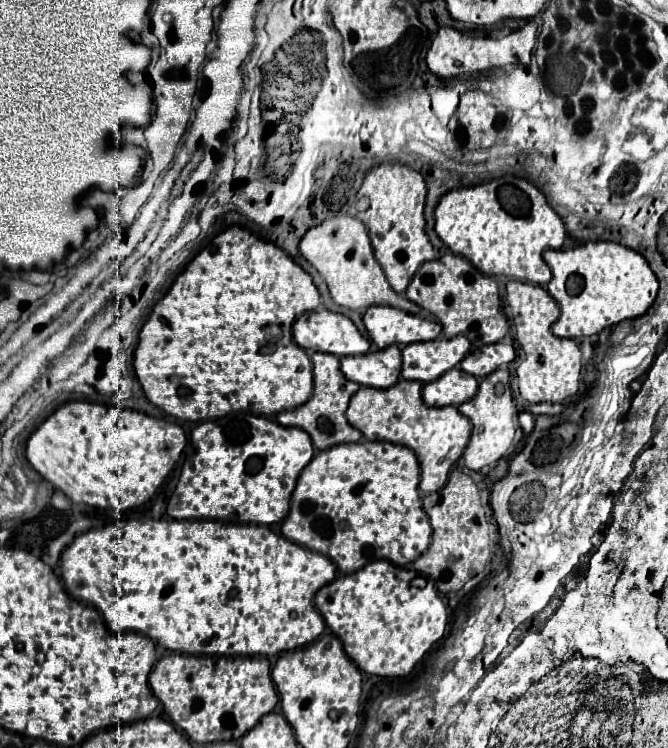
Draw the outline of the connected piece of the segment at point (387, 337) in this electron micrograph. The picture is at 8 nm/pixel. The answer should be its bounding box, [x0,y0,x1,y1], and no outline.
[364,305,442,347]

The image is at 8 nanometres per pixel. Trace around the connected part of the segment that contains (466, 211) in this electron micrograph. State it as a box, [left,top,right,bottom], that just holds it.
[434,175,566,285]

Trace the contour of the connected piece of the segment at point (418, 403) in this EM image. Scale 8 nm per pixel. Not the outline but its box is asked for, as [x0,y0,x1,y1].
[346,379,472,493]

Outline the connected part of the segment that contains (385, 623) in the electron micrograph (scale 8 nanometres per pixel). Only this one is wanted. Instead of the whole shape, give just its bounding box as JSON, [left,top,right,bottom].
[314,559,449,677]

